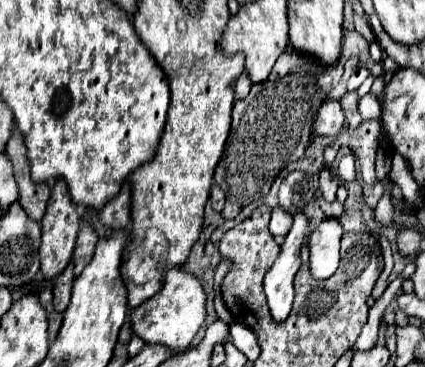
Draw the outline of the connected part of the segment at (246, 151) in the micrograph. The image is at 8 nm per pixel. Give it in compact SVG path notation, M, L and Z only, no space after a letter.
M355 29L343 31L341 57L333 65L323 65L319 59L289 47L273 65L271 75L263 83L255 83L251 93L235 103L231 133L213 177L215 185L221 187L227 197L225 209L221 211L225 219L237 217L243 207L263 199L269 193L275 177L289 163L305 157L321 103L339 83L345 61L363 53L369 53L369 43Z

